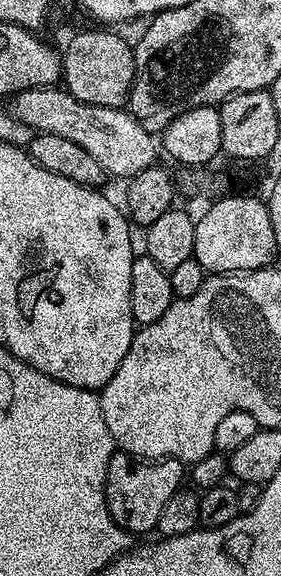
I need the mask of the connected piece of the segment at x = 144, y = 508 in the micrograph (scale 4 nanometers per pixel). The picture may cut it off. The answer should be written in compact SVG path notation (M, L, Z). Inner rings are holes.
M116 452L111 455L107 469L107 507L113 520L128 534L152 533L161 516L161 508L165 508L169 496L181 489L184 482L185 466L176 458L144 460Z

